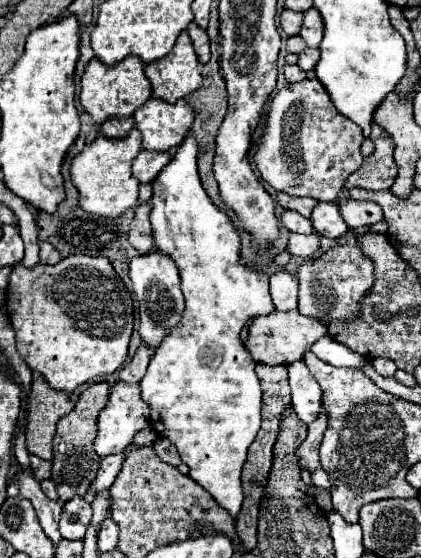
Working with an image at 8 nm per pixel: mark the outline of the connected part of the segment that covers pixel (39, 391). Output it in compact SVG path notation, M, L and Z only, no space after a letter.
M36 377L32 381L32 391L28 395L28 427L26 427L28 451L50 461L56 423L72 409L74 403L64 391L56 391L48 387L48 383L42 377Z

